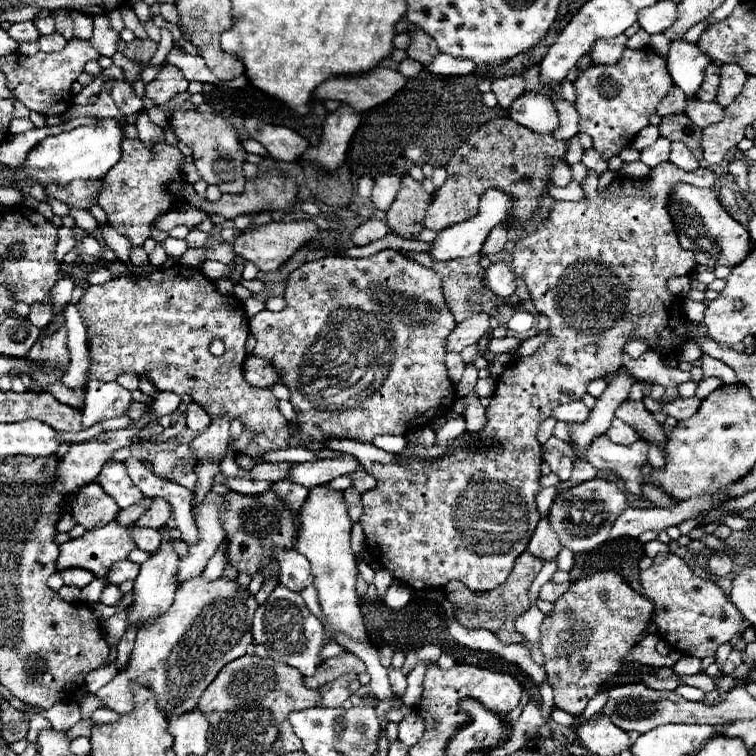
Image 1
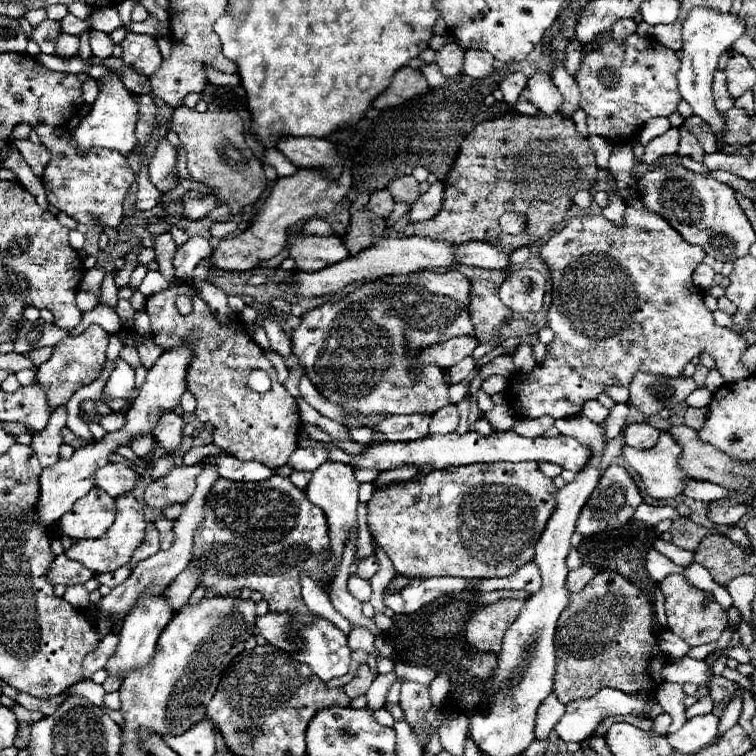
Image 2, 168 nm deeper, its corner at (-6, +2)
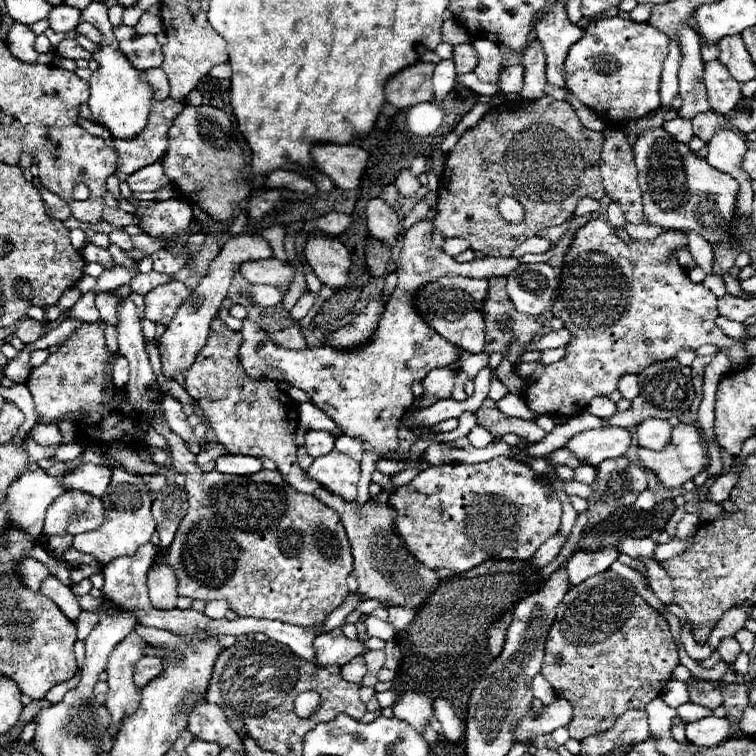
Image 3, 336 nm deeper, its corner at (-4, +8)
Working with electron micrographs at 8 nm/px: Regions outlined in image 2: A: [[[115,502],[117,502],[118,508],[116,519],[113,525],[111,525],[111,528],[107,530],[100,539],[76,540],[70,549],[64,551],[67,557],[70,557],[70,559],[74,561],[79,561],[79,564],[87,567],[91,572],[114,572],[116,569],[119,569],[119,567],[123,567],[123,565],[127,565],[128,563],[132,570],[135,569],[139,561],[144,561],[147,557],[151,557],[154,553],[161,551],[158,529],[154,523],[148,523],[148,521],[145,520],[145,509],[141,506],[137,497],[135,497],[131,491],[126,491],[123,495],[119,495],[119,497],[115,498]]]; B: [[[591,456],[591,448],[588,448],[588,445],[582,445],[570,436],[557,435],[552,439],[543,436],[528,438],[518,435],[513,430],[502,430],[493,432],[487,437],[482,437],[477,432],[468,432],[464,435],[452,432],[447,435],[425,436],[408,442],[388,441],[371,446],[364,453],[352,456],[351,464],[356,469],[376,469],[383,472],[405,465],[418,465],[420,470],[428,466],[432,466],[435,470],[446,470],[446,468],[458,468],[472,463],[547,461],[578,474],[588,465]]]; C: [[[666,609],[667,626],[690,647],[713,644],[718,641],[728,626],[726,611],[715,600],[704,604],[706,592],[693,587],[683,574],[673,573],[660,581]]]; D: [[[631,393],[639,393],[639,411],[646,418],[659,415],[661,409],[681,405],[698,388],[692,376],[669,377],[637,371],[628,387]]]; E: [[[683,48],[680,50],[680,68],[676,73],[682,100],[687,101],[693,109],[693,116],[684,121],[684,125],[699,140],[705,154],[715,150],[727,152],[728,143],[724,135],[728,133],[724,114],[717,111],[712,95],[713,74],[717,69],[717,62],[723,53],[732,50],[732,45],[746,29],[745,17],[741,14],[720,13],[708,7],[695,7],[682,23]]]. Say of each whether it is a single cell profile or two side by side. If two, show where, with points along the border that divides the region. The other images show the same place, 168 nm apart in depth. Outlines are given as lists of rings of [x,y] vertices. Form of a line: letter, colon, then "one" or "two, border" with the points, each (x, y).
A: two, border (148, 523), (145, 527), (144, 537), (132, 552), (129, 563)
B: one
C: one
D: one
E: two, border (694, 114), (710, 128), (714, 135), (716, 149)

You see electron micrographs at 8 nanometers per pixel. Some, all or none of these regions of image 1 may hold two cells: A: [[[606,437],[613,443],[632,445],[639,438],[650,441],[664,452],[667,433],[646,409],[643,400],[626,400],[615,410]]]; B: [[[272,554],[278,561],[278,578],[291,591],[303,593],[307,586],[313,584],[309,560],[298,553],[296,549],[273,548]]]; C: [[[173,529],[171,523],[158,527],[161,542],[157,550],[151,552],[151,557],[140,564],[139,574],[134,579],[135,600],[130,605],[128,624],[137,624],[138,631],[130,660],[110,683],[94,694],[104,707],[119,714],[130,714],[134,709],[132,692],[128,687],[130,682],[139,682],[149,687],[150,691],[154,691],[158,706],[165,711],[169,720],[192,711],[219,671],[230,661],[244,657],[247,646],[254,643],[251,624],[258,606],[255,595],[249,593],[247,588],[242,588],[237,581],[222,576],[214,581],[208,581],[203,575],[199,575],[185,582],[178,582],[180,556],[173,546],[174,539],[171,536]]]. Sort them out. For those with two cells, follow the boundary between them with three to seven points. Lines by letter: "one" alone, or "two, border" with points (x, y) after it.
A: two, border (615, 418), (626, 422), (641, 437)
B: one
C: two, border (178, 582), (173, 600), (168, 608), (163, 613), (157, 614), (138, 626)

